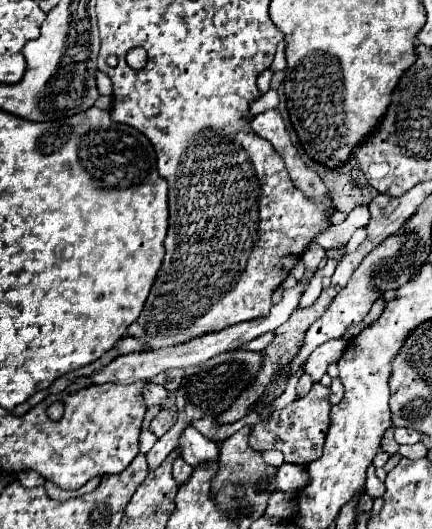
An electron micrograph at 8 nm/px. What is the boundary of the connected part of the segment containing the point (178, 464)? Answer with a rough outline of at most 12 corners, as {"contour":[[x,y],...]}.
{"contour":[[174,461],[174,479],[178,485],[188,481],[194,467],[182,461]]}

